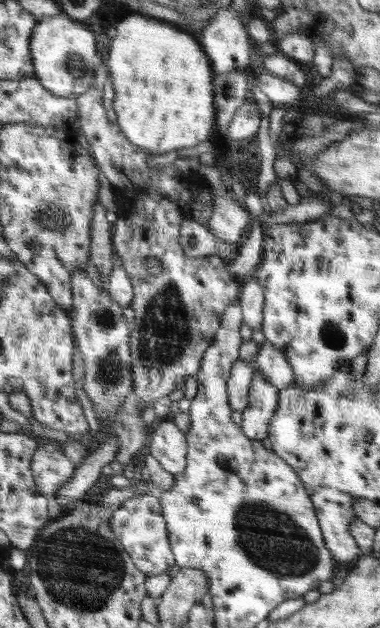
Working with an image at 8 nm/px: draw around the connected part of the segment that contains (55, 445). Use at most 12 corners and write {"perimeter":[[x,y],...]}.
{"perimeter":[[38,440],[30,471],[39,493],[58,497],[75,466],[60,451],[60,442]]}

